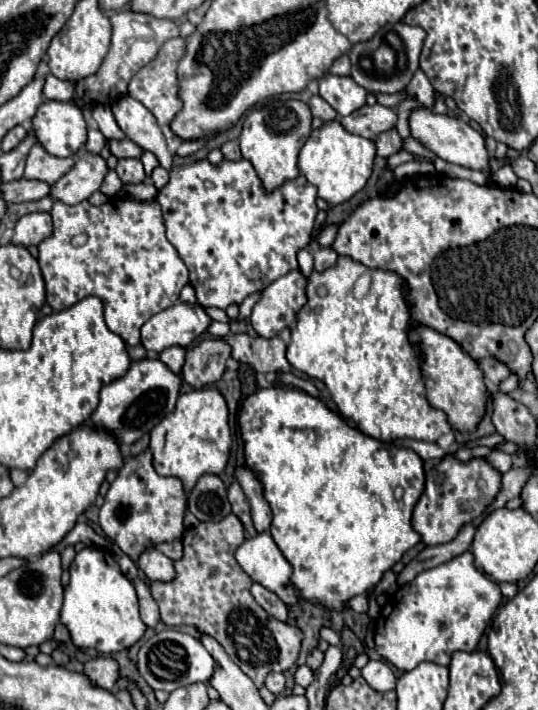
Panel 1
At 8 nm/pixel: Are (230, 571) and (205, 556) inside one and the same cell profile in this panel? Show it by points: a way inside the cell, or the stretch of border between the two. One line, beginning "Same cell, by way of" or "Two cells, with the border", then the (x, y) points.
Same cell, by way of (218, 561)

